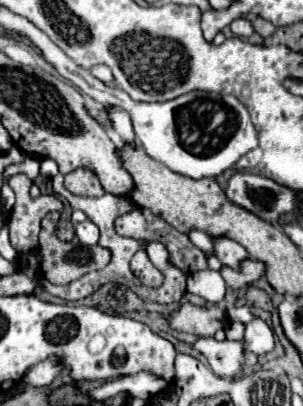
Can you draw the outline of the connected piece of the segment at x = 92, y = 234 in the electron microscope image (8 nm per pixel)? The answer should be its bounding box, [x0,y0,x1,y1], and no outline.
[76,220,100,246]

